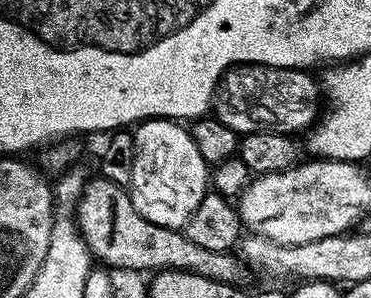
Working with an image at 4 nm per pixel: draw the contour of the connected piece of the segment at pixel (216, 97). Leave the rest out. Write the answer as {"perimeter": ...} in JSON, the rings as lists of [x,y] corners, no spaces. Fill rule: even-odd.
{"perimeter":[[[234,64],[225,69],[213,89],[212,115],[223,126],[235,130],[238,134],[251,132],[278,132],[286,134],[304,133],[313,127],[319,116],[319,80],[309,70],[300,68],[276,68],[266,64]]]}

